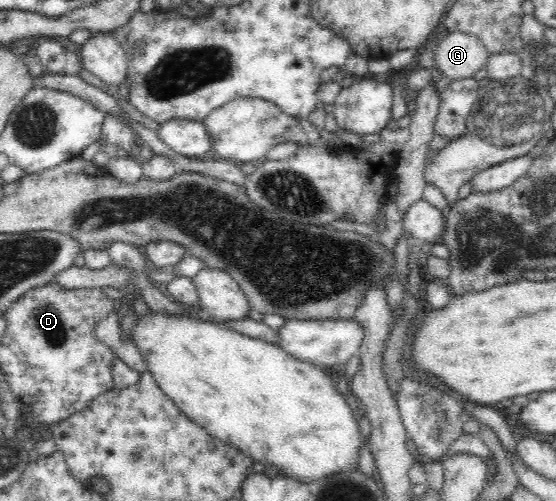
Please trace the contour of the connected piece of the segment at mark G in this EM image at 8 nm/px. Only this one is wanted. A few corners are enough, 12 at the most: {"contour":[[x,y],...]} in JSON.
{"contour":[[476,36],[433,38],[433,68],[450,82],[473,77],[488,60]]}

